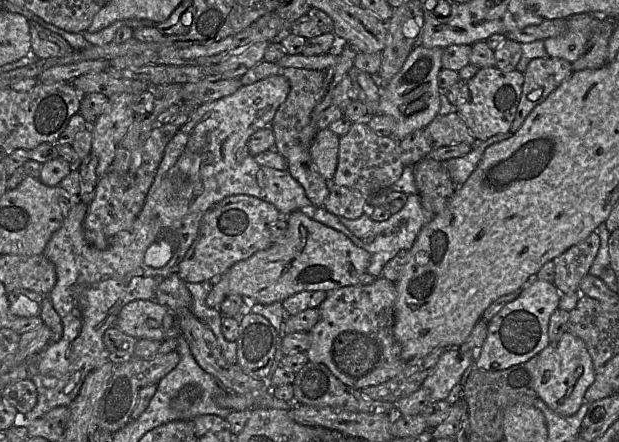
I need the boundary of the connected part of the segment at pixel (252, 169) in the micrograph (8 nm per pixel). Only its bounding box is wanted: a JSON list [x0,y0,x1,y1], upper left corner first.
[24,75,314,426]

